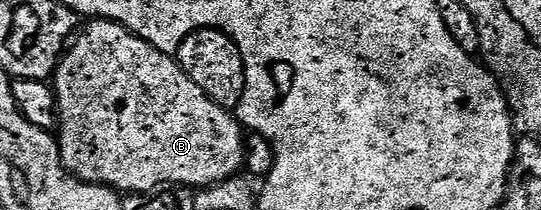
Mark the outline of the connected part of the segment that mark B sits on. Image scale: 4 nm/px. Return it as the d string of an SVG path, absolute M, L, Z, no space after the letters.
M95 19L88 24L90 27L80 32L72 40L71 46L61 56L60 63L51 80L53 92L57 94L57 114L59 116L59 146L61 159L65 163L65 170L78 179L87 183L104 183L118 193L153 193L166 185L176 185L190 189L211 187L214 183L222 183L224 179L232 179L245 166L245 140L243 128L237 122L234 112L220 107L215 101L191 81L190 77L177 63L176 58L164 55L147 41L143 41L128 31L123 25L112 23L109 19Z

